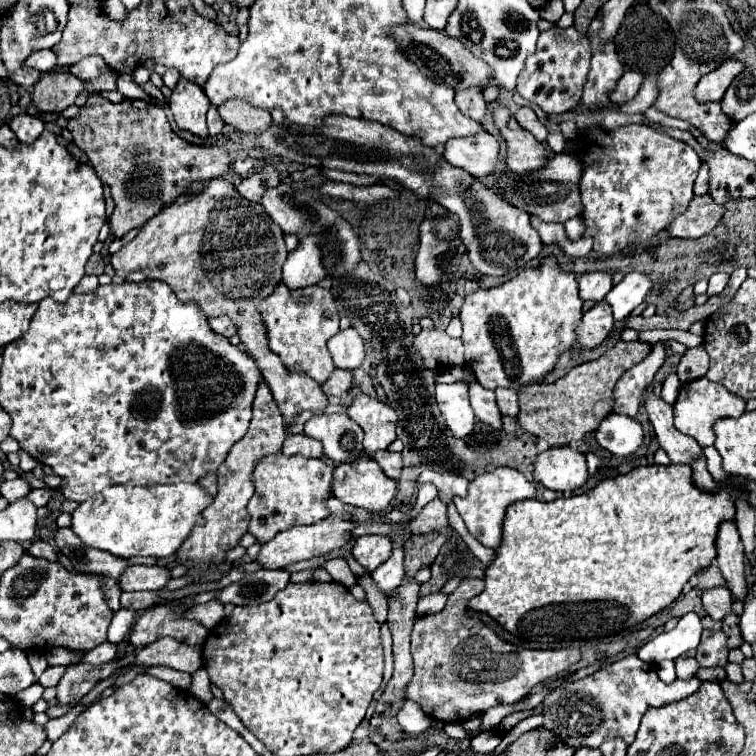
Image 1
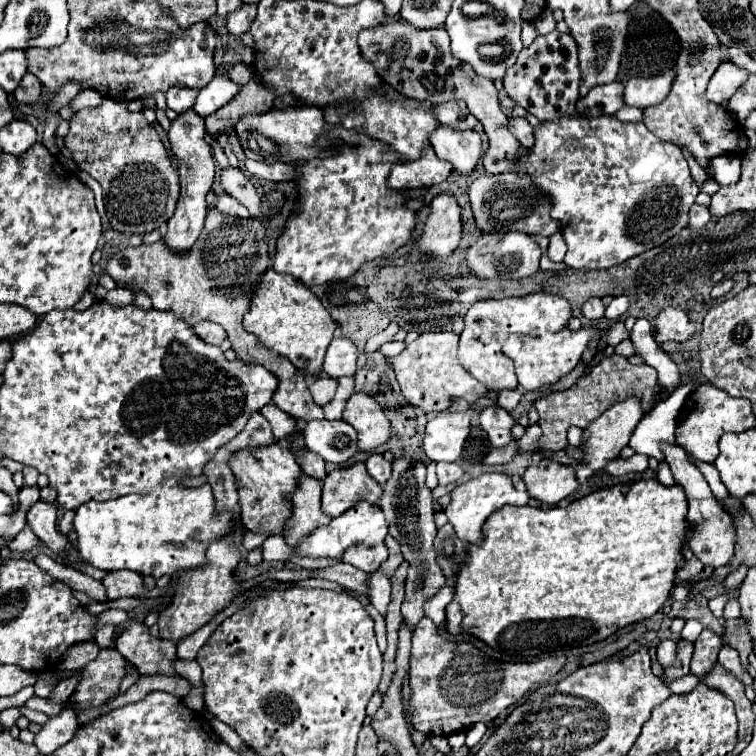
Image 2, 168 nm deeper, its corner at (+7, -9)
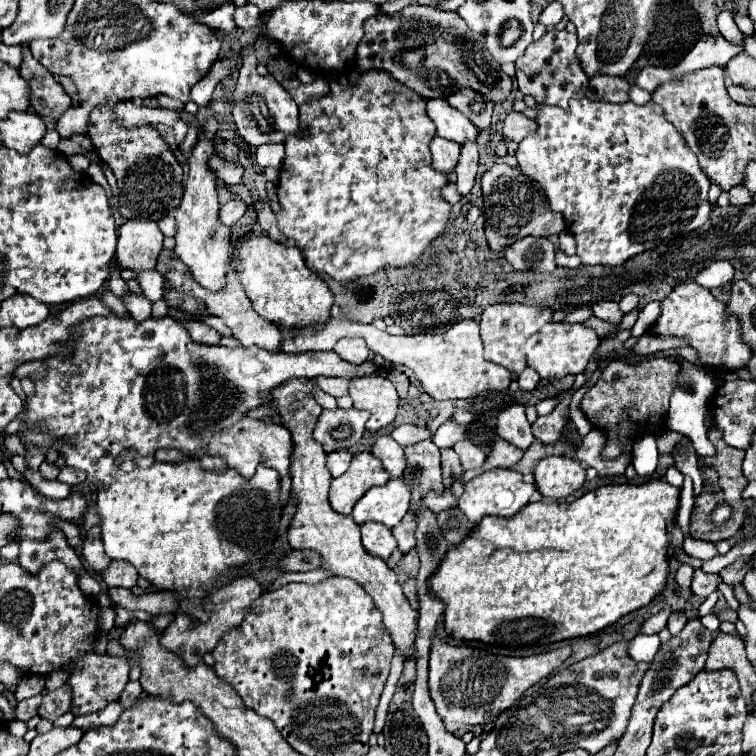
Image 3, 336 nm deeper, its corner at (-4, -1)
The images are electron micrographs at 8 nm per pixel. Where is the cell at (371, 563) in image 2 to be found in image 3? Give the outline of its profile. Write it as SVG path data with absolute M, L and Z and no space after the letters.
M372 521L362 523L360 531L362 531L362 545L370 555L376 555L386 561L396 549L396 539L392 537L392 531L382 523Z

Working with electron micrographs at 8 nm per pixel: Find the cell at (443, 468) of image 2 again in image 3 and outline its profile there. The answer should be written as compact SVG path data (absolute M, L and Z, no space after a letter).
M462 439L460 443L456 443L454 445L454 451L458 453L464 469L480 467L484 463L484 459L486 459L486 453L480 447L476 447L470 439Z

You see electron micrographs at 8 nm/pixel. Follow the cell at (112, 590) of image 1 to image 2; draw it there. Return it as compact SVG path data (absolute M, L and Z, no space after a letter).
M103 625L95 633L95 641L101 649L105 649L105 647L113 645L113 635L115 635L115 625Z

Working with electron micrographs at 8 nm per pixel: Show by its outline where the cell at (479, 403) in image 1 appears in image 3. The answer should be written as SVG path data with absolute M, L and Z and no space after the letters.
M512 405L512 407L504 409L496 421L496 433L502 439L506 439L508 443L512 443L514 447L526 451L534 441L534 435L530 431L530 423L526 419L526 407Z

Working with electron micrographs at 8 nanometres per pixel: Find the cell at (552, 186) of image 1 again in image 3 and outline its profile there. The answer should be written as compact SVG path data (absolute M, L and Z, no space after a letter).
M506 163L492 165L482 175L482 193L484 193L484 217L486 217L486 239L494 253L502 253L506 247L516 243L518 239L524 239L528 235L532 237L548 237L554 233L562 233L564 219L560 213L550 211L548 201L532 189L532 181L520 173L520 169L508 167Z

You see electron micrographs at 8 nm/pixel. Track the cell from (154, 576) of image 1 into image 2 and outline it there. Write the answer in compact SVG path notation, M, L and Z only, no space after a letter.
M113 571L101 583L105 585L109 601L123 597L141 597L145 593L143 577L135 571Z

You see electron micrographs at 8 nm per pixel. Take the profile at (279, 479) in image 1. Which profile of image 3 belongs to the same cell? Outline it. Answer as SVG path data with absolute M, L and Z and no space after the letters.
M244 417L234 427L216 433L206 445L208 455L220 455L222 459L226 459L226 465L240 471L242 477L252 477L260 463L270 465L272 469L278 471L280 477L284 477L290 469L290 451L292 451L292 437L286 431L286 427L274 421L258 421L250 417Z

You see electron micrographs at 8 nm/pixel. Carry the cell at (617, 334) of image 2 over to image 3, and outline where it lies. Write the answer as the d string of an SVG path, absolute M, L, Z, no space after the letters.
M590 317L590 319L586 319L586 321L582 321L582 325L586 325L586 327L592 327L596 333L598 333L598 337L600 339L604 339L612 329L616 329L614 325L610 325L610 323L606 323L606 321L602 321L602 319L598 319L598 317Z

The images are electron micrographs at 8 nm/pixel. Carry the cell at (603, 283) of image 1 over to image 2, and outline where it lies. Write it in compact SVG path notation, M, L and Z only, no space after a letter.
M591 297L591 299L585 301L583 307L581 307L581 313L583 313L587 319L591 319L591 321L601 319L601 317L603 317L603 311L605 311L605 305L603 305L603 301L601 301L599 297Z

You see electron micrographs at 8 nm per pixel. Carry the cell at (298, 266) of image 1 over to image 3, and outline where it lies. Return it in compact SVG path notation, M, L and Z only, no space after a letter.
M364 71L358 81L354 85L348 83L346 77L338 77L330 83L330 93L310 99L304 105L300 105L300 129L302 129L302 137L298 135L290 135L288 139L284 139L284 147L286 147L286 157L282 161L280 167L280 179L278 179L278 201L280 201L280 211L276 213L276 221L278 227L282 229L282 233L302 249L304 257L306 257L306 265L310 269L322 271L326 275L330 275L336 281L352 281L364 275L374 275L380 269L384 269L386 265L390 267L406 267L412 265L420 259L420 255L426 251L426 247L438 237L442 235L442 231L446 229L446 223L450 219L452 207L450 203L446 203L440 195L440 189L448 183L448 175L442 171L436 171L430 163L432 163L432 155L430 155L430 141L436 137L436 125L432 123L432 119L426 115L426 101L414 93L412 89L404 87L402 83L398 83L396 79L392 79L386 71Z

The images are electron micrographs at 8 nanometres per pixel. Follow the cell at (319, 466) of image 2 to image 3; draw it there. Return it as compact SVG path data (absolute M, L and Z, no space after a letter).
M334 451L334 453L328 453L328 469L330 469L332 477L338 477L338 475L346 473L346 469L350 467L352 457L354 455L350 451Z

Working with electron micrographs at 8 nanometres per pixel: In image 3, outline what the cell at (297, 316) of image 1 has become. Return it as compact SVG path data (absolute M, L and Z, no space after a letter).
M248 235L248 239L240 243L236 255L240 259L236 269L240 283L252 301L254 311L264 319L288 327L306 327L312 323L324 323L324 319L330 317L334 297L328 285L306 267L298 247L278 243L272 237Z

